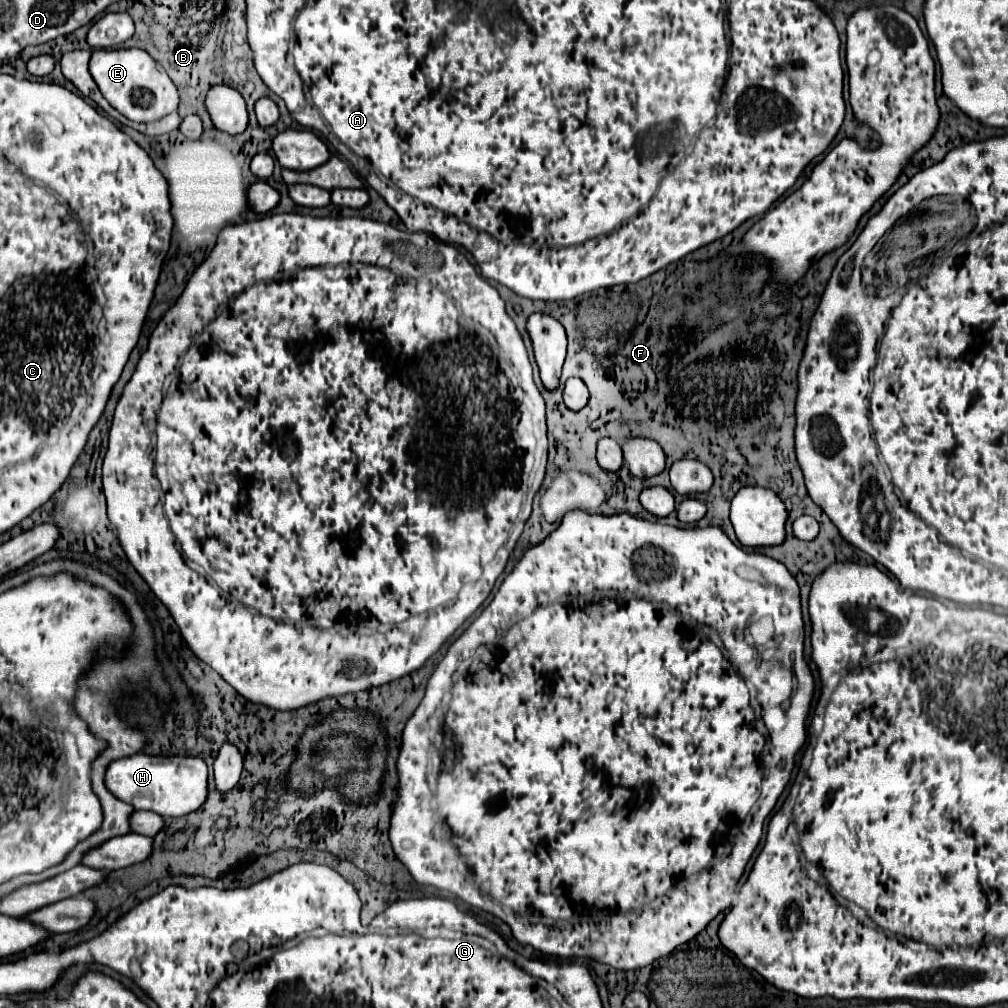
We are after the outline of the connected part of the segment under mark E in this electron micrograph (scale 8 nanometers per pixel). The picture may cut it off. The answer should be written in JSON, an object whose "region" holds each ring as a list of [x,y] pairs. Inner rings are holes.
{"region":[[[142,48],[94,50],[90,60],[90,74],[96,80],[104,98],[132,122],[154,122],[172,114],[178,108],[180,96],[174,82]]]}

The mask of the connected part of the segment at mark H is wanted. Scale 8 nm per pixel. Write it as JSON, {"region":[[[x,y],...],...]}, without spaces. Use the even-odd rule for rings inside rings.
{"region":[[[134,754],[122,760],[114,760],[106,770],[108,790],[132,804],[136,810],[150,810],[160,816],[186,816],[196,812],[208,796],[208,766],[198,756],[152,756],[152,754]]]}

